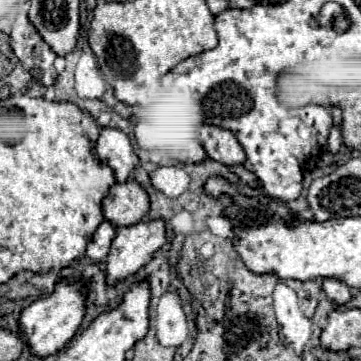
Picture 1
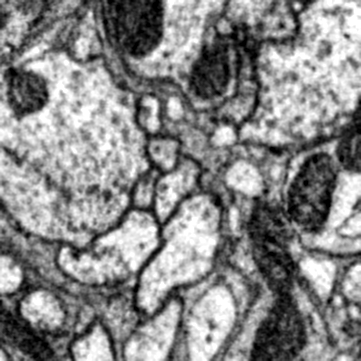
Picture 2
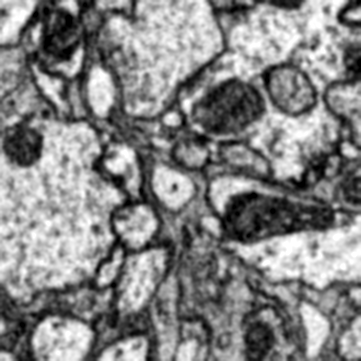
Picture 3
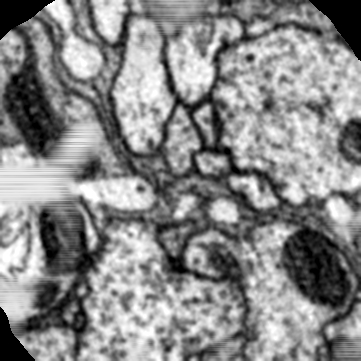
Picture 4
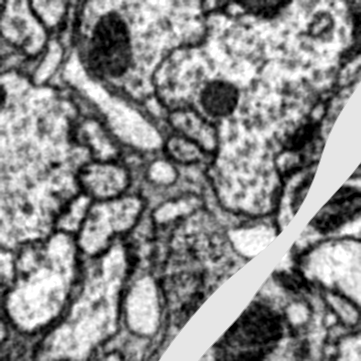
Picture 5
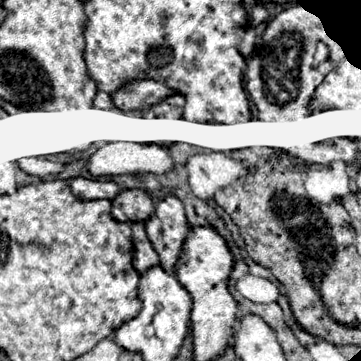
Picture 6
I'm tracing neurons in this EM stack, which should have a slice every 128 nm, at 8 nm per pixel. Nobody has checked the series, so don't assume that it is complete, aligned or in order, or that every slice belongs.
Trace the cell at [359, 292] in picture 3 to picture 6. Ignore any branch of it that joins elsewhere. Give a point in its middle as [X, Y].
[281, 79]

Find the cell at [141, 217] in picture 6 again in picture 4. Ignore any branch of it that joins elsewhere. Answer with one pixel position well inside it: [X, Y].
[216, 165]

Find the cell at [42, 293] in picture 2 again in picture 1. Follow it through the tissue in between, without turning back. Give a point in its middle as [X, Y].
[1, 346]

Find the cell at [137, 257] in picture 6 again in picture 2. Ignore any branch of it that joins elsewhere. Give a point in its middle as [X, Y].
[142, 197]

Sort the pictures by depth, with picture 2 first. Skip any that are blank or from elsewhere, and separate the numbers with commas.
2, 4, 6, 5, 1, 3

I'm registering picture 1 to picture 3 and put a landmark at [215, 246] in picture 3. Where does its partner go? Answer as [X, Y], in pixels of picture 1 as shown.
[197, 241]

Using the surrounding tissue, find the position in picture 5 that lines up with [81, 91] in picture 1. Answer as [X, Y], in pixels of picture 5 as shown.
[67, 82]

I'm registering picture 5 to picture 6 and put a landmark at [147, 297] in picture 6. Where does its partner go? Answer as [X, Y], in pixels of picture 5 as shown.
[56, 247]

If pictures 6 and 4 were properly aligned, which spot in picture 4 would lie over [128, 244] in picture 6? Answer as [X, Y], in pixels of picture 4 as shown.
[223, 117]

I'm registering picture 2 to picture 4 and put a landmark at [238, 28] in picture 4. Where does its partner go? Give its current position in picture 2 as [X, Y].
[59, 258]

